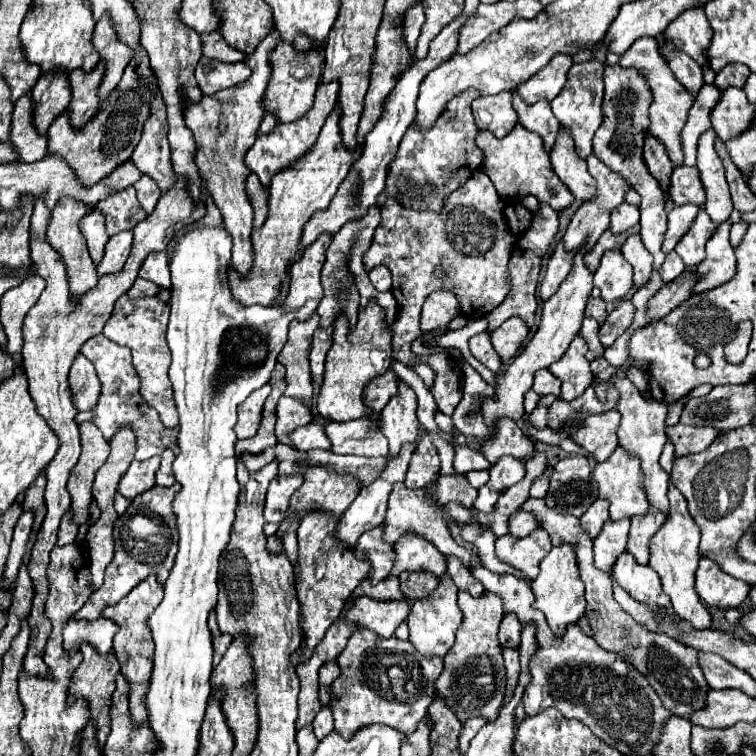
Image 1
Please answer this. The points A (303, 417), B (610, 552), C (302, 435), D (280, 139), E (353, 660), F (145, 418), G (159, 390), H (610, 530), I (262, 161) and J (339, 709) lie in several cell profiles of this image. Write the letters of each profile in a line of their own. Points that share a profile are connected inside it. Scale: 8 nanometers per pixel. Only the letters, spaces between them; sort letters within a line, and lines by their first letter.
A
B H
C
D I
E J
F
G

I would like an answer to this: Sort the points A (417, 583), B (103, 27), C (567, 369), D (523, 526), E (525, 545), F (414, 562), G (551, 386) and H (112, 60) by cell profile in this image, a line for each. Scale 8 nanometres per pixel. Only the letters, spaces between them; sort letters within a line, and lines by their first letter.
A
B H
C
D
E
F
G

